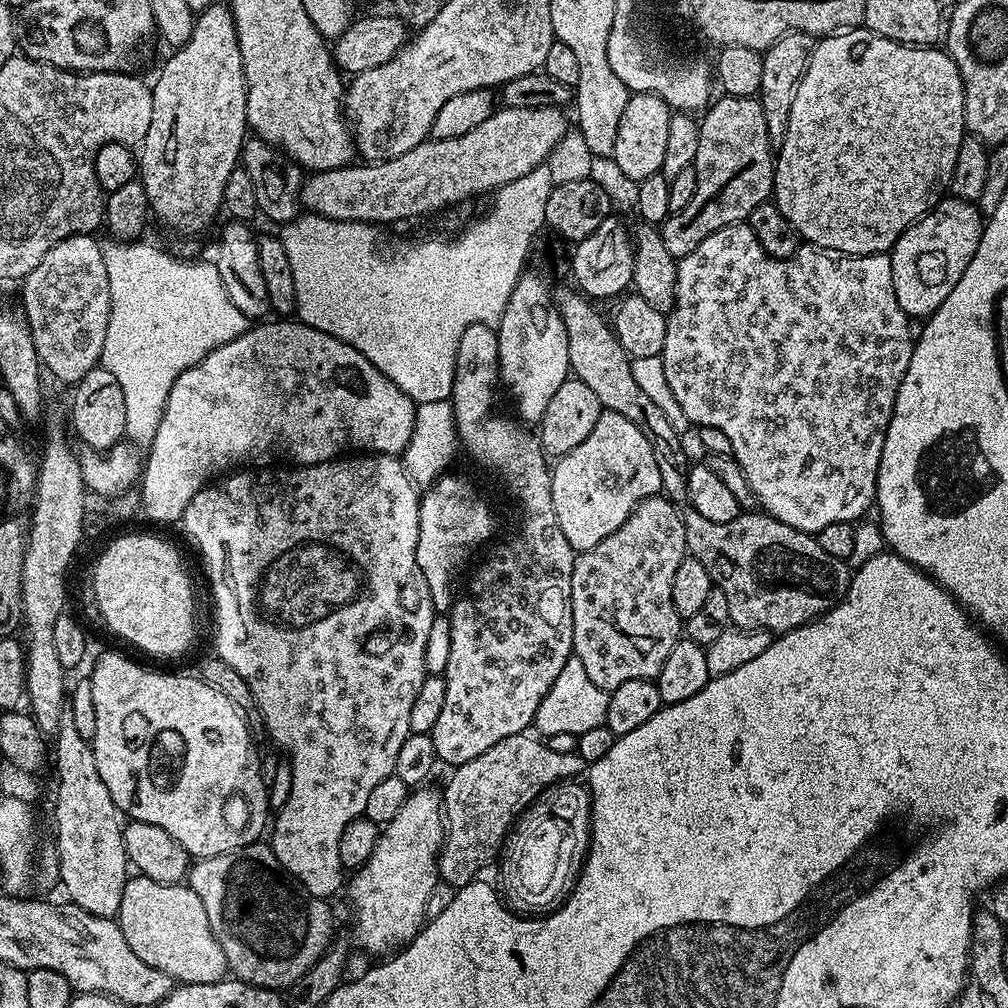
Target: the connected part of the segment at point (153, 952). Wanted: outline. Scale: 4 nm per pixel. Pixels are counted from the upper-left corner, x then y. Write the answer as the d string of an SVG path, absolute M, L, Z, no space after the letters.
M139 874L124 883L118 923L126 943L146 966L170 974L180 984L209 984L229 975L226 954L210 930L206 906L187 883L159 884Z

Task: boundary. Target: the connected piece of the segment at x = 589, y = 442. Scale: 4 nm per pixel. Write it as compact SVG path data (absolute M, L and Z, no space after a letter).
M604 411L598 418L594 430L590 430L586 442L574 446L570 454L559 457L551 465L552 501L554 514L558 518L558 526L562 534L566 534L566 542L570 542L573 553L579 554L598 546L602 538L614 534L626 518L639 506L642 501L651 496L661 495L664 483L662 474L658 474L658 462L654 458L654 450L650 442L646 442L646 434L630 422L630 418L622 418L617 412Z

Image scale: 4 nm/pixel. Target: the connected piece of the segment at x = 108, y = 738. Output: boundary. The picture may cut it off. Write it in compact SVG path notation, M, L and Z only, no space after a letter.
M104 652L97 658L90 691L94 698L94 718L98 718L98 726L94 726L90 741L94 750L94 762L98 762L98 774L102 774L102 782L106 782L106 790L110 790L110 798L128 820L162 826L162 830L166 830L166 834L170 834L170 838L174 838L174 842L178 842L178 846L182 846L182 850L186 850L189 857L202 860L257 843L263 837L260 836L263 832L265 835L266 825L270 820L268 786L264 773L260 771L260 760L258 755L256 756L255 746L252 745L255 744L254 738L248 732L244 715L236 709L234 702L230 702L230 698L226 698L226 694L214 690L214 686L201 680L199 675L175 676L172 672L155 672L152 668L135 664L130 657L123 656L120 652Z

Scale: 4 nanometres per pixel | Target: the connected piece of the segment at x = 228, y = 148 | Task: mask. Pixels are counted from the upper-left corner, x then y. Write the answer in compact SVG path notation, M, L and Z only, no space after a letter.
M214 2L199 13L189 41L171 54L173 56L161 66L156 84L154 80L151 85L154 114L138 152L138 179L146 190L148 206L155 219L157 216L166 227L180 232L200 232L211 222L212 216L221 215L226 182L230 182L230 174L241 163L249 131L242 50L238 50L238 34L227 3Z

